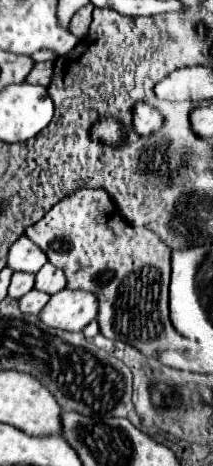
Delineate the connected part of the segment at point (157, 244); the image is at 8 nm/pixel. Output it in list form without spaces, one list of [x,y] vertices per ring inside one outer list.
[[[79,189],[79,191],[71,193],[71,195],[67,195],[63,201],[59,201],[41,221],[37,221],[33,227],[29,227],[25,231],[25,235],[35,245],[39,245],[45,251],[45,255],[47,255],[47,259],[49,259],[51,265],[55,265],[57,269],[61,269],[65,273],[67,287],[69,289],[85,289],[85,291],[91,291],[99,299],[99,315],[97,315],[97,321],[99,321],[101,333],[105,337],[117,339],[117,341],[125,341],[125,343],[133,345],[135,349],[139,349],[147,357],[157,357],[159,351],[167,351],[167,349],[181,349],[181,351],[187,349],[187,339],[183,335],[179,335],[175,331],[175,327],[171,325],[171,321],[169,321],[169,305],[167,305],[167,299],[169,299],[169,275],[171,275],[171,249],[153,231],[149,231],[147,227],[135,227],[135,225],[127,223],[123,217],[117,217],[117,215],[119,215],[119,209],[115,207],[115,203],[111,201],[111,197],[109,197],[109,193],[105,189]]]

